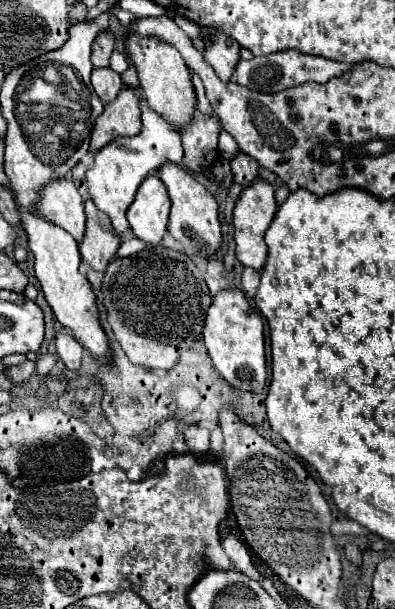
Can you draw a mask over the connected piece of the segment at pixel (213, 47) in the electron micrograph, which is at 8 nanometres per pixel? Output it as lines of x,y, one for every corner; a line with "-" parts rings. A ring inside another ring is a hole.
216,36
216,40
210,40
210,46
204,50
204,60
214,68
222,82
230,82
240,60
240,44
230,36

